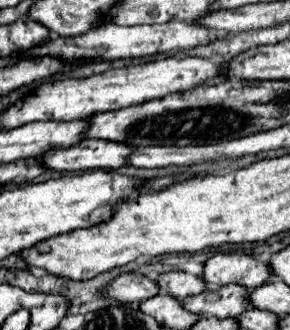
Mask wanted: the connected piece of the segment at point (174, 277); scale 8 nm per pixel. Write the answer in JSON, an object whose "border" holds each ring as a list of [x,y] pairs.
{"border":[[[170,270],[166,274],[160,274],[156,284],[164,290],[164,286],[168,288],[170,296],[176,296],[178,300],[184,300],[184,296],[194,296],[194,292],[202,292],[204,280],[200,280],[200,276],[192,276],[186,272],[178,272],[178,270]]]}

